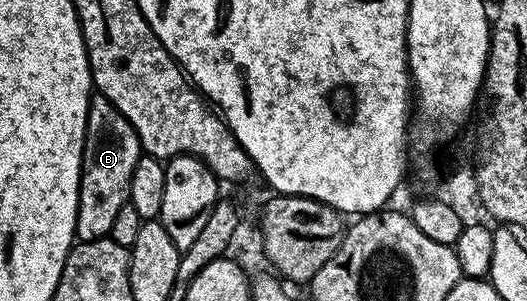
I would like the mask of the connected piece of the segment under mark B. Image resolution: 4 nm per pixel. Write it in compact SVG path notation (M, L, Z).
M92 95L85 126L83 169L79 175L75 223L75 235L80 241L110 237L111 227L121 206L129 202L129 178L133 178L133 166L137 166L140 155L139 139L133 126L129 126L127 119L104 96Z

